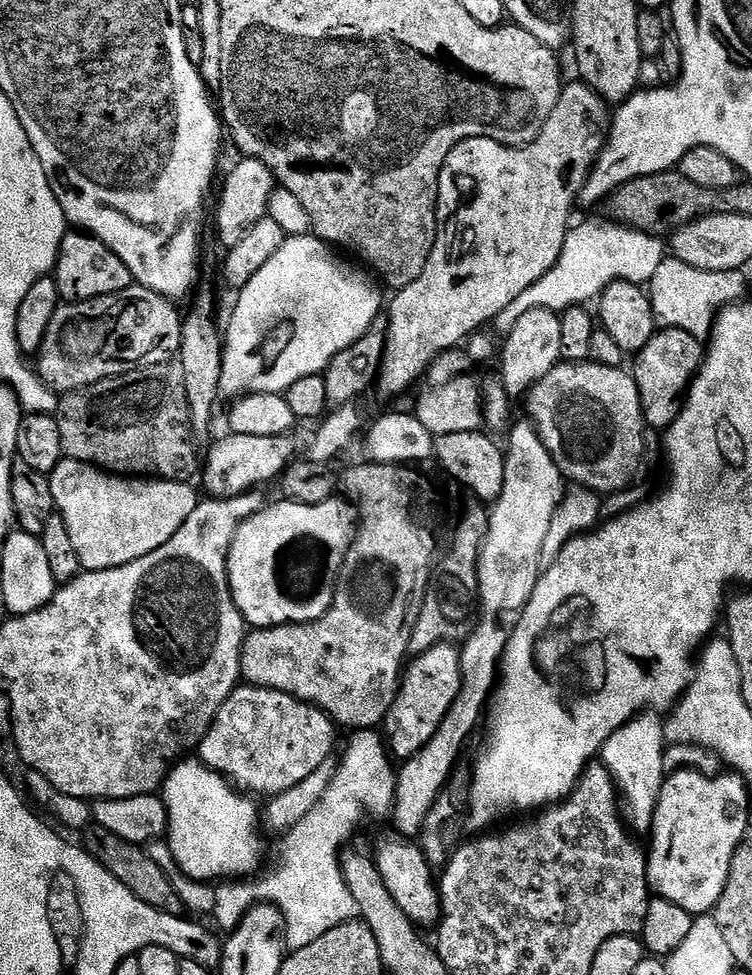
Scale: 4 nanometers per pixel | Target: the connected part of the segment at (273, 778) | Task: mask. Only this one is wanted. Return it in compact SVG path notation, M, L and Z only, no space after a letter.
M240 686L229 694L218 710L214 722L208 727L208 733L201 738L198 759L221 776L227 776L237 789L248 794L265 792L265 797L271 798L277 792L285 792L298 786L302 778L314 774L314 770L318 770L318 766L322 766L322 762L326 762L333 755L336 731L338 728L332 717L322 709L315 708L313 704L273 688Z

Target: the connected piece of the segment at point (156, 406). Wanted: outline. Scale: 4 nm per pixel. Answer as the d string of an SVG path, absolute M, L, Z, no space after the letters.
M175 359L167 360L154 366L139 368L133 372L127 372L121 376L111 376L105 380L99 380L89 388L79 388L76 392L70 392L60 396L60 411L58 413L60 429L62 430L62 446L67 459L77 460L92 464L95 468L102 468L106 472L118 476L131 476L133 478L159 478L162 480L183 480L191 481L192 475L199 473L202 468L202 456L196 453L196 440L192 430L192 418L190 406L186 398L186 373L183 372L182 366Z

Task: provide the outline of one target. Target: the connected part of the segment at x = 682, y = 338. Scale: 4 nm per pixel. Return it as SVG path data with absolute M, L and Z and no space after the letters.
M661 328L650 338L650 342L646 342L644 349L635 353L634 375L649 429L667 430L680 417L684 398L704 362L705 351L705 345L693 334L680 329Z

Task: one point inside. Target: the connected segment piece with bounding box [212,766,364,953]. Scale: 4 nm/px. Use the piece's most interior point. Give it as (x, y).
(308, 885)

